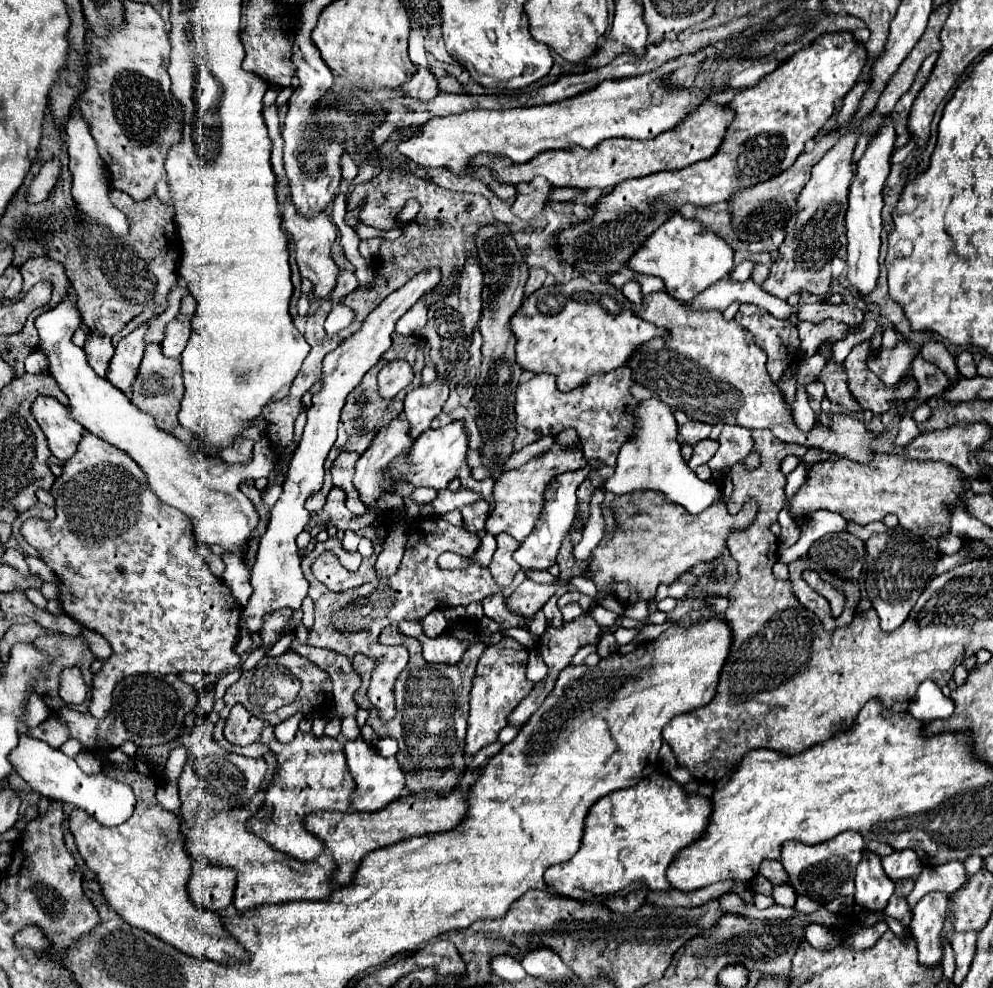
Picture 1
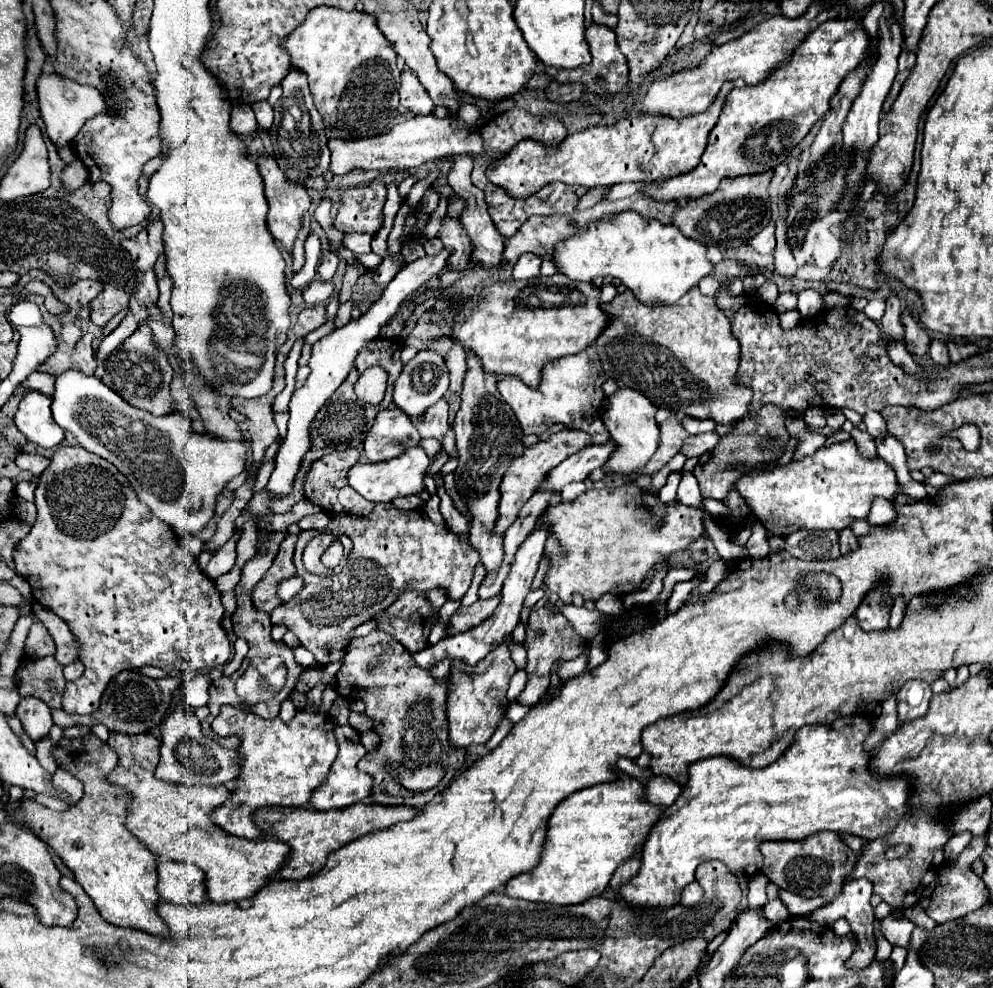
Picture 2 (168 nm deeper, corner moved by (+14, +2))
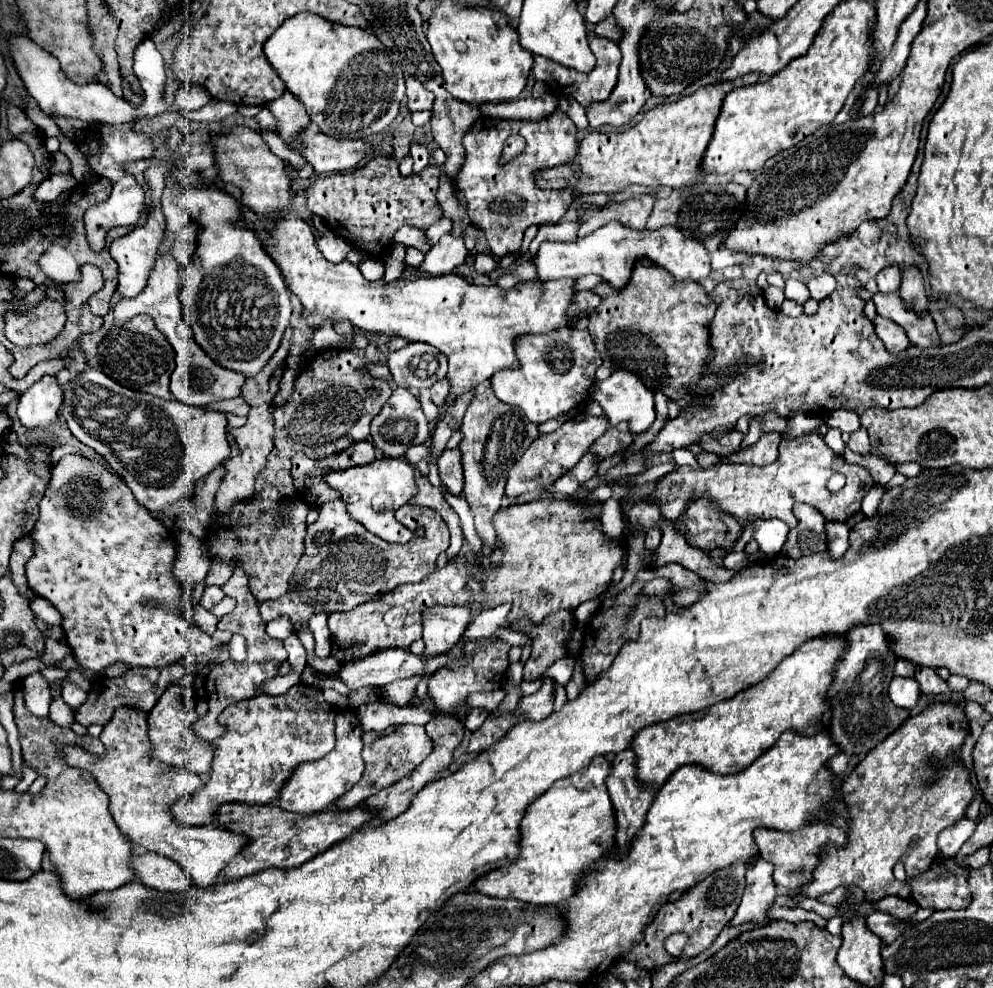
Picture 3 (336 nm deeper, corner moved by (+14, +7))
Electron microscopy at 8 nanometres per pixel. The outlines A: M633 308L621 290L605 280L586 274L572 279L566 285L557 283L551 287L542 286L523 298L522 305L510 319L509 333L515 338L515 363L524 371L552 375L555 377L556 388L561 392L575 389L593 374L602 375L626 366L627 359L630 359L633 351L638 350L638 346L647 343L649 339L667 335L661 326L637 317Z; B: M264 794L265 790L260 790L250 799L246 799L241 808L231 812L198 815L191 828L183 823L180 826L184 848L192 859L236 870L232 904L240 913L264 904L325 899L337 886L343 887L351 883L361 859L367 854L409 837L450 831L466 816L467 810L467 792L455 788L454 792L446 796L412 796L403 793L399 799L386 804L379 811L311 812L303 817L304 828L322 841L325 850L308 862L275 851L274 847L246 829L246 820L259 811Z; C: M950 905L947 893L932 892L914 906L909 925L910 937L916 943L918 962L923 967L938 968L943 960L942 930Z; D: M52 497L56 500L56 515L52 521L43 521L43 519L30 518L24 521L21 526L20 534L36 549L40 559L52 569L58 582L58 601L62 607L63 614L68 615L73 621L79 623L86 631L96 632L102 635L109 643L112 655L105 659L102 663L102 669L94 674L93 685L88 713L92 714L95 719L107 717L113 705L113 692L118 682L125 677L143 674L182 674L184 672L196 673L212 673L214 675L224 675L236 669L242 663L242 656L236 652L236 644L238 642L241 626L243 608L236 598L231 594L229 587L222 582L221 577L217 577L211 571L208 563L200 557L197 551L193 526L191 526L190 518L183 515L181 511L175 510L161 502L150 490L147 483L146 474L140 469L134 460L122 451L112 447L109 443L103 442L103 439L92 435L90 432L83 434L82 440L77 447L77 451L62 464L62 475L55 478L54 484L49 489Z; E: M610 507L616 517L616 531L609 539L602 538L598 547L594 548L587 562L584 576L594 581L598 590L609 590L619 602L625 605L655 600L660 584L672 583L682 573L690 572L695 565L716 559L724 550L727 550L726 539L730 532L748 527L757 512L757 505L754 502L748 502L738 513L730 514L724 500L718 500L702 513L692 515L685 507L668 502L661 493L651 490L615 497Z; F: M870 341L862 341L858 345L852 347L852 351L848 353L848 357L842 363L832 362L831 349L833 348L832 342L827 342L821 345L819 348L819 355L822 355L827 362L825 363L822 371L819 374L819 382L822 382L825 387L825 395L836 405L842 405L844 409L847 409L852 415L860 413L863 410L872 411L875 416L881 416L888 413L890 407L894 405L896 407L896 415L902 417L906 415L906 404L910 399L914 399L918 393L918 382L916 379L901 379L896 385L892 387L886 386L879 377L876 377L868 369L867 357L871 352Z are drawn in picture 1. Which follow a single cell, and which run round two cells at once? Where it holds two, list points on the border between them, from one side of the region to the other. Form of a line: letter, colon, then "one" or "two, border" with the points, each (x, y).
A: one
B: two, border (325, 850), (327, 849), (330, 852), (335, 863), (330, 880), (336, 886)
C: one
D: one
E: one
F: two, border (843, 363), (848, 380), (848, 390), (863, 408)

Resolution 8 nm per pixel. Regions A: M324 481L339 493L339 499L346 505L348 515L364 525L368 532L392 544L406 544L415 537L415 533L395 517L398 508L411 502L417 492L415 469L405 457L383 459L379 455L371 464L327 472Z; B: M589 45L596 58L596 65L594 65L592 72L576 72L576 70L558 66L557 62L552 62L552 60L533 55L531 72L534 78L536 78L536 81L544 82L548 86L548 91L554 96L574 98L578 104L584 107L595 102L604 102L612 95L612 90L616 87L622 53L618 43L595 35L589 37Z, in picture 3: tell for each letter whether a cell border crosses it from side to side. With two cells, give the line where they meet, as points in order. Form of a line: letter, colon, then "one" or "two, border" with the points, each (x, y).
A: one
B: one

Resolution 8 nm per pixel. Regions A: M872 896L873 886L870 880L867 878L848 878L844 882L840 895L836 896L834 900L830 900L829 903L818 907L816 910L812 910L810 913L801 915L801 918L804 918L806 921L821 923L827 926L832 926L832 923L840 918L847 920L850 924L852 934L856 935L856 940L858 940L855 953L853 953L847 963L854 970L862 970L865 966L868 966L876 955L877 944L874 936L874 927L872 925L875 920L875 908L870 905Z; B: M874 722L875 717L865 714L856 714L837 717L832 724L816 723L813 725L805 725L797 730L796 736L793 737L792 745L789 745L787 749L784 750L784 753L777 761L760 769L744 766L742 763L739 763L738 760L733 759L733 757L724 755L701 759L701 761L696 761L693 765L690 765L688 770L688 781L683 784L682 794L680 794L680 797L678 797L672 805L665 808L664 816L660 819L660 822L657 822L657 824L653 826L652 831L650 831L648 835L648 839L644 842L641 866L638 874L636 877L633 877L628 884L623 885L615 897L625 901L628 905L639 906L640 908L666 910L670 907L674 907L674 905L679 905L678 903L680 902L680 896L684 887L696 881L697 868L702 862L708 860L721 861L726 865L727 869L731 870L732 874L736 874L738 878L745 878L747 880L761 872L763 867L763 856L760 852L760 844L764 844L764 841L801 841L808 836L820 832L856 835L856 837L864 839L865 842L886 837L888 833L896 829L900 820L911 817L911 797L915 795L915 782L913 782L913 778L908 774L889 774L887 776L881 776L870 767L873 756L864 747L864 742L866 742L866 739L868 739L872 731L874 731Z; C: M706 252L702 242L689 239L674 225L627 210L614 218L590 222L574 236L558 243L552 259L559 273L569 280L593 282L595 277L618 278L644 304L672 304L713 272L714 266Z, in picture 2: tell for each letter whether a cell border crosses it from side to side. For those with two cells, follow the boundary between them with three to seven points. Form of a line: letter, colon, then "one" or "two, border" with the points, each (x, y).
A: one
B: one
C: one

